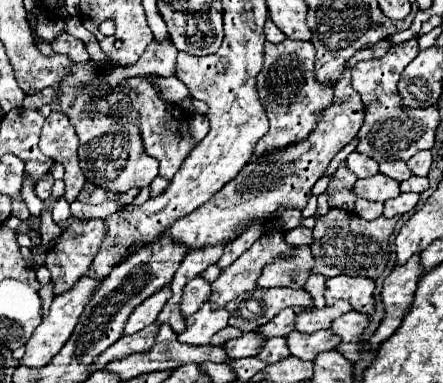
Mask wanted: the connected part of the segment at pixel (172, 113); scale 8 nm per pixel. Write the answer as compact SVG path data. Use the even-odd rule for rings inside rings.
M138 75L138 77L126 77L122 79L106 97L94 97L90 103L86 103L90 113L104 113L110 115L112 111L120 113L132 113L138 111L138 127L144 141L144 149L150 157L158 159L160 163L160 177L172 179L174 173L180 169L184 157L194 147L194 137L190 131L190 117L186 111L182 111L178 105L168 103L160 97L154 79L156 75Z

